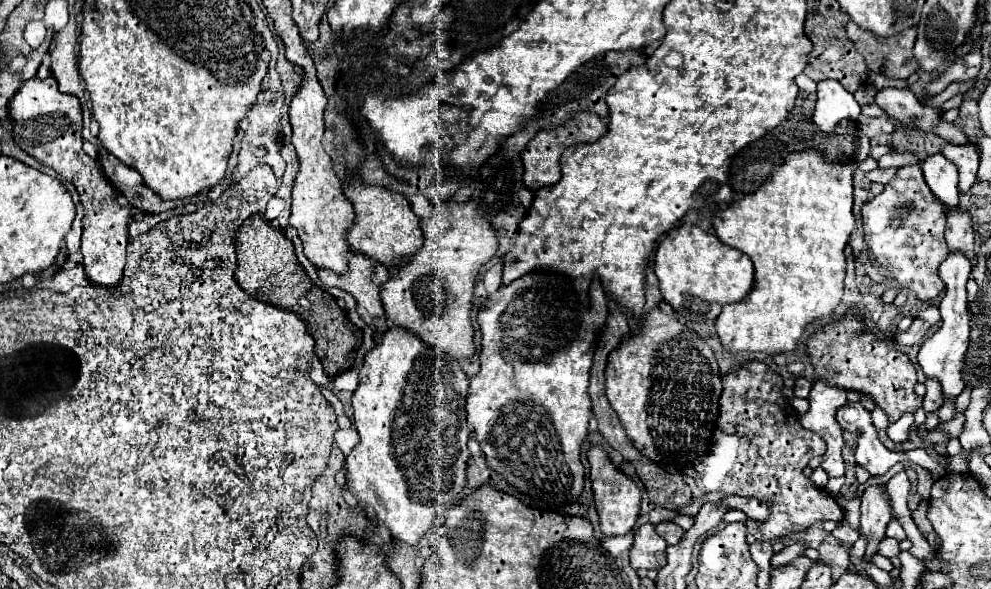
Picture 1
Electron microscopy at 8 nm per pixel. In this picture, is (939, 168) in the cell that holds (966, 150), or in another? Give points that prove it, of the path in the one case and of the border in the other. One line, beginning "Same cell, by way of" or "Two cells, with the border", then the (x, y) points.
Two cells, with the border (939, 153), (943, 155), (945, 159), (948, 159), (948, 162), (951, 162), (953, 165), (956, 165), (956, 170), (958, 170), (958, 188), (960, 194)

